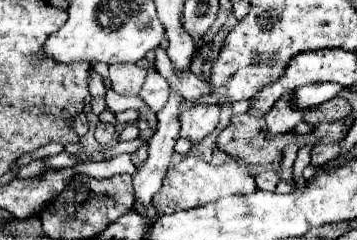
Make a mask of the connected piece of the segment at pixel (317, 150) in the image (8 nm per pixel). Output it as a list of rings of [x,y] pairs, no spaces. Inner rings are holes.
[[[320,142],[320,144],[316,144],[312,148],[312,164],[324,166],[326,162],[334,160],[338,156],[338,152],[340,152],[340,142],[338,144],[324,144],[324,142]]]

